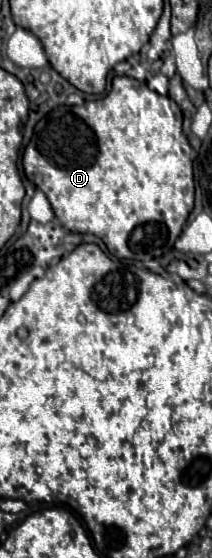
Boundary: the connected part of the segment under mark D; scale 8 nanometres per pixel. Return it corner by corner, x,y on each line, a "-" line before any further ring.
115,76
111,82
111,92
105,98
93,100
93,102
85,102
83,106
61,106
55,108
53,112
49,112
49,116
41,118
37,122
35,134
29,142
29,146
23,152
23,170
25,176
29,178
29,182
33,182
51,202
51,208
57,216
57,220
71,232
89,232
99,236
105,246
109,248
109,252
115,258
131,258
131,260
151,260
151,258
159,258
165,252
173,250
175,240
181,236
181,230
193,210
193,196
195,196
195,178
193,178
193,162
191,162
191,146
189,140
183,132
183,114
179,110
179,106
167,98
167,96
159,96
157,92
149,90
147,84
129,78
129,76

